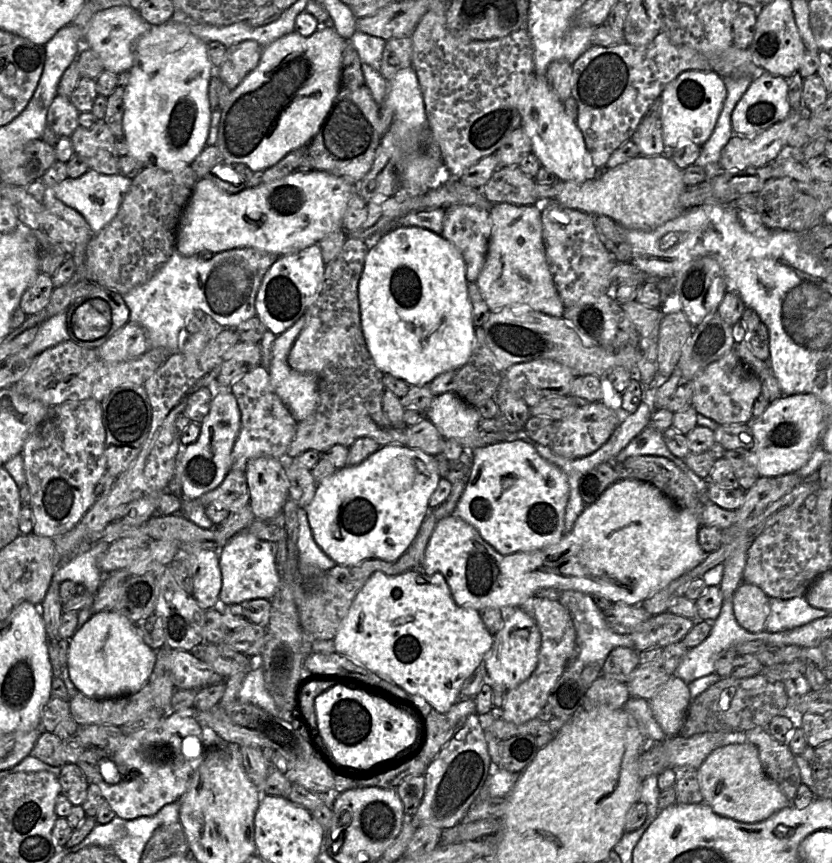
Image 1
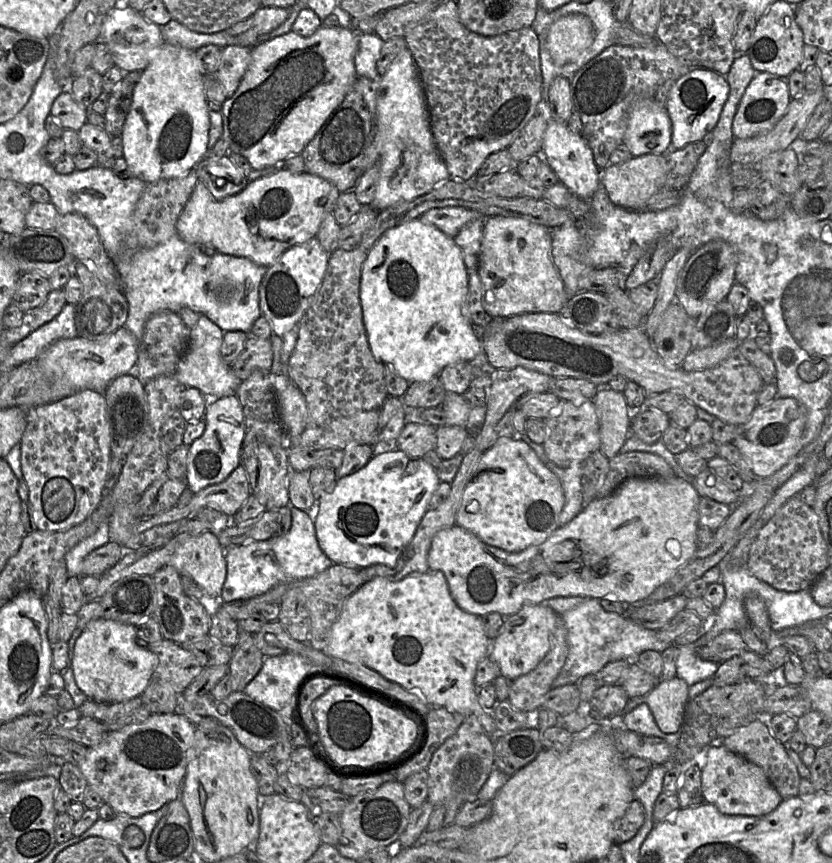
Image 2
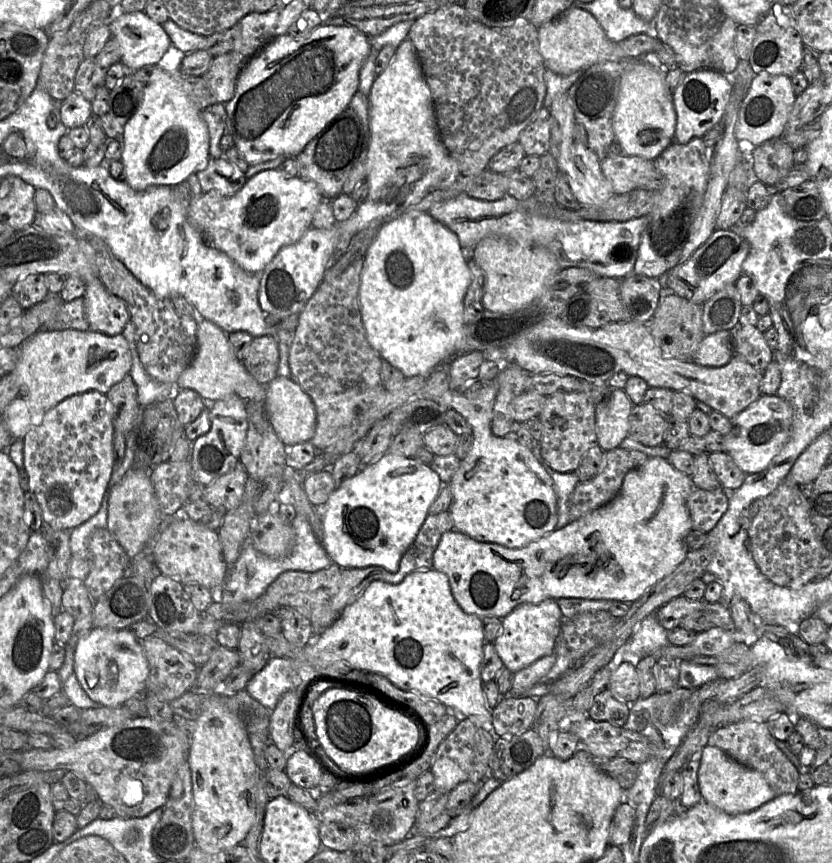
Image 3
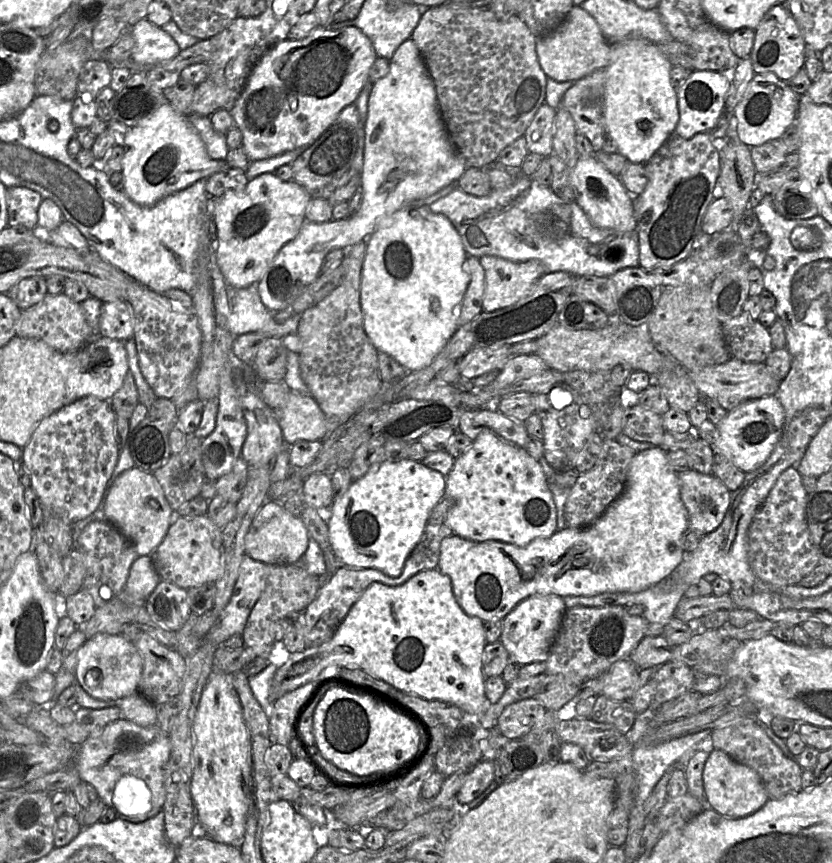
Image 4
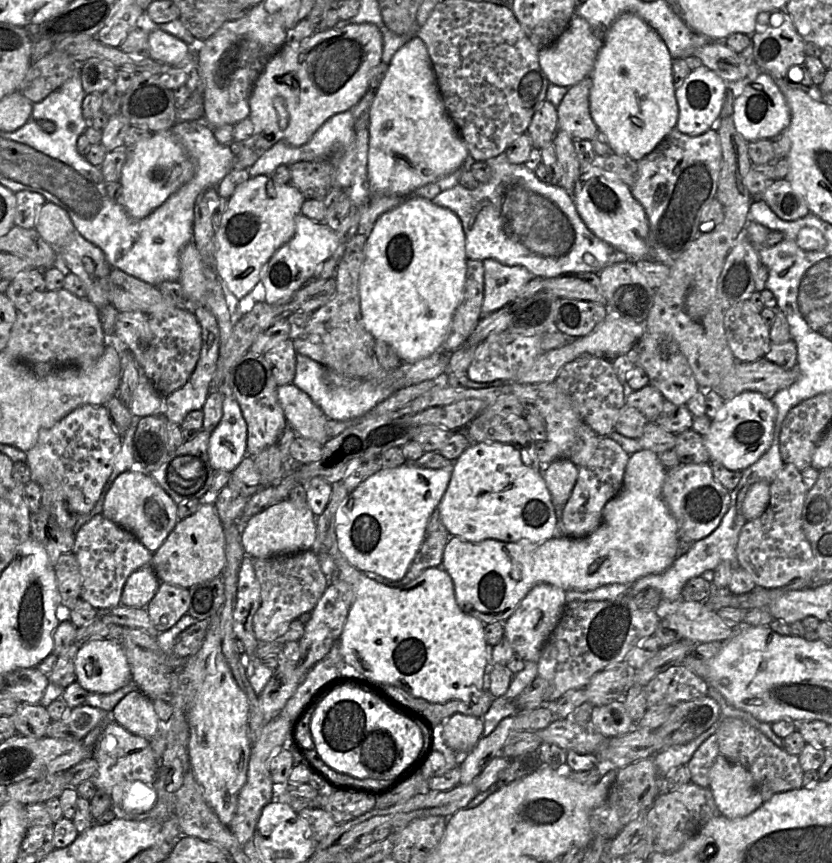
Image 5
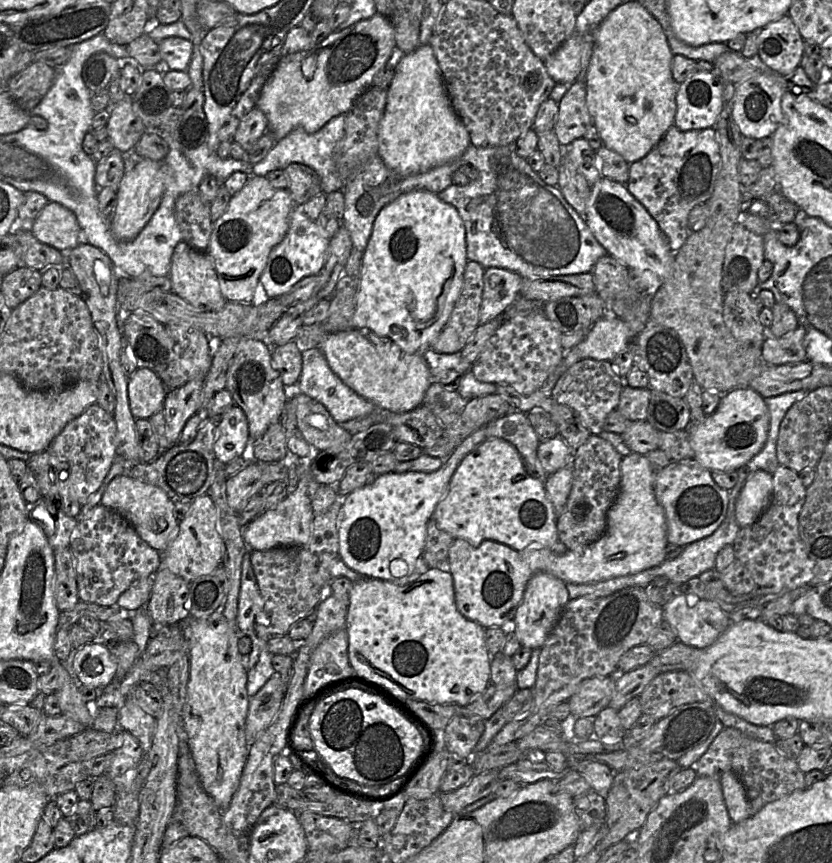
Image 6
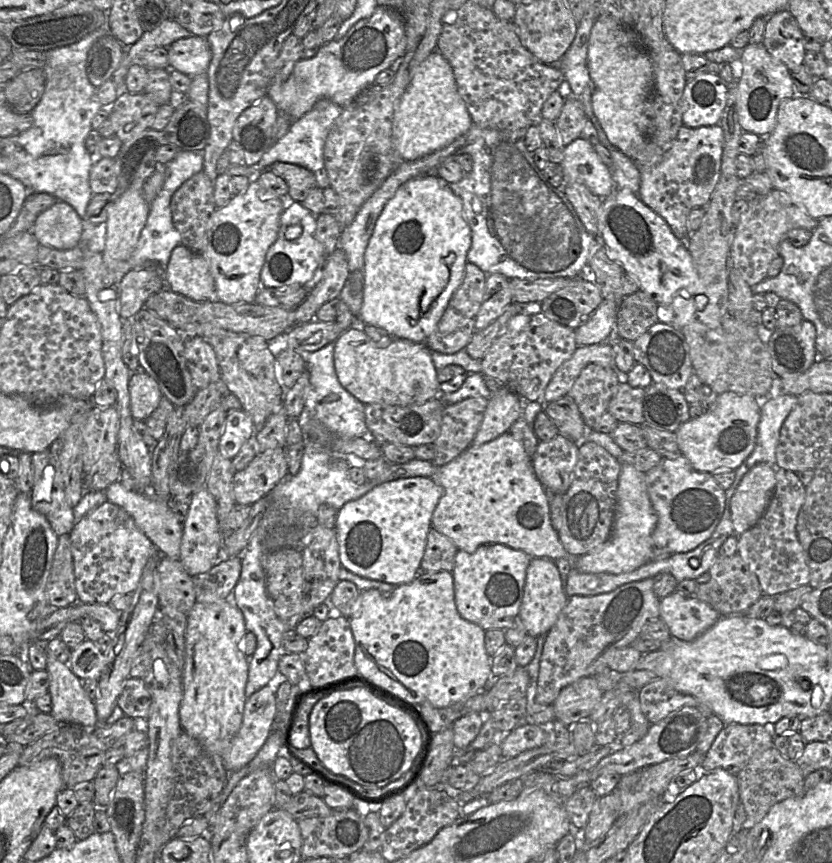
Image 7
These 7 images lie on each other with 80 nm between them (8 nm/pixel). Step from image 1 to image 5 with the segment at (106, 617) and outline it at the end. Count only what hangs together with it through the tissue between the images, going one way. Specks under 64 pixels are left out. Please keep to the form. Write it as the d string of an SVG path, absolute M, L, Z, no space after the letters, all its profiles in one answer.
M92 640L80 646L74 661L76 682L89 693L111 694L131 682L122 644Z

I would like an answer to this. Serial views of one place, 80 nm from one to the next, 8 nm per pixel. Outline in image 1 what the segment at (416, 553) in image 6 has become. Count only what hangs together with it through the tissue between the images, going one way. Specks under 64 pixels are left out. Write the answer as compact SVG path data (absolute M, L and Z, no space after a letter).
M404 444L382 445L357 466L345 466L317 483L315 496L305 507L316 543L337 564L357 565L369 559L397 561L415 539L430 511L429 499L439 475L435 456Z

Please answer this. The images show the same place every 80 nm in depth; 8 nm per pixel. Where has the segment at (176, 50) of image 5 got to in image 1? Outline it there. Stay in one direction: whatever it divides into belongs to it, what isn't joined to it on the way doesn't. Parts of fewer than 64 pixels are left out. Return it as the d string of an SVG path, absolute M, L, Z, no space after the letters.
M116 6L98 11L92 18L87 33L83 39L83 48L94 50L104 67L104 70L116 74L129 71L134 63L134 45L144 35L151 25L130 6Z

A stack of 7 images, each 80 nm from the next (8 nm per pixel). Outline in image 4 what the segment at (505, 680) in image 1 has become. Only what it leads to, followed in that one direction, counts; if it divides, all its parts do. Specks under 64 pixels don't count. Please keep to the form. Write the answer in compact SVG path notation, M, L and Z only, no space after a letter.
M534 594L518 603L502 620L500 641L508 651L510 660L521 666L546 661L565 611L563 597L556 594Z

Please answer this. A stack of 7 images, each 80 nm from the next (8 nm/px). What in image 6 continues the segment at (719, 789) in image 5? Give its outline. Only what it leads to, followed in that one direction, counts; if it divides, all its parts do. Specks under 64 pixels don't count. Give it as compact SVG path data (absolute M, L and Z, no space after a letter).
M725 771L719 776L724 801L732 823L739 823L751 816L745 788L735 773Z

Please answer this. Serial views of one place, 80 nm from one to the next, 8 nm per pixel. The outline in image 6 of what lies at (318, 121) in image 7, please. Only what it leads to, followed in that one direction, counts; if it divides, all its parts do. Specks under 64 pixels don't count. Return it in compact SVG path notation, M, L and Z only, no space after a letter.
M346 114L338 115L313 134L307 133L301 127L295 128L279 140L264 159L253 165L252 175L266 176L272 170L285 169L291 163L300 163L313 168L318 173L324 194L342 191L345 186L335 164L335 148L344 136L345 121Z

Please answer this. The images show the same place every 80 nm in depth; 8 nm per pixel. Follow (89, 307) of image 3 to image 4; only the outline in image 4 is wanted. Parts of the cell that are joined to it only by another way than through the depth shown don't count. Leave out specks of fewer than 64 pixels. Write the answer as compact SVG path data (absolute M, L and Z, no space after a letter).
M124 300L102 302L98 333L125 342L134 338L134 315Z

